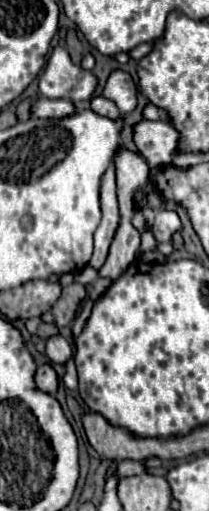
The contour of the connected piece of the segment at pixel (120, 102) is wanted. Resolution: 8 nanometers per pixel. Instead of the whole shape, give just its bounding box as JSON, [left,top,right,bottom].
[103,70,137,114]

